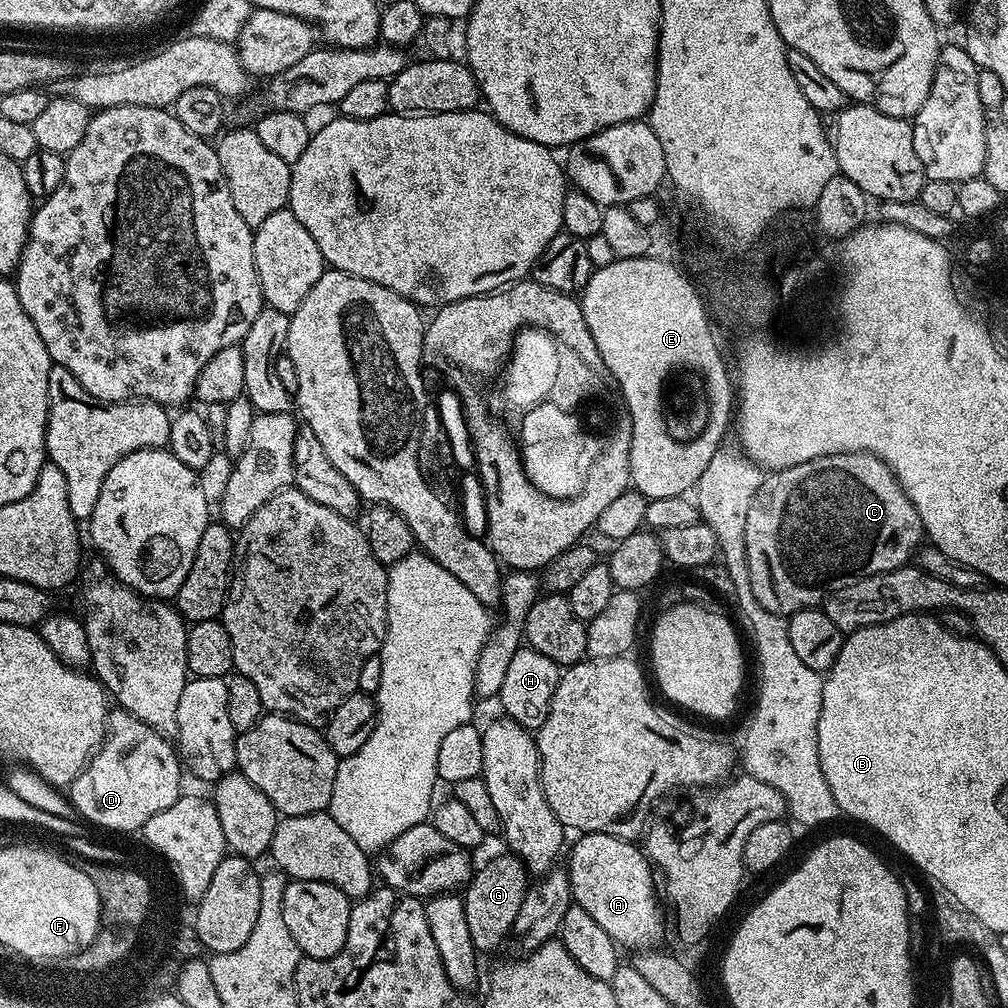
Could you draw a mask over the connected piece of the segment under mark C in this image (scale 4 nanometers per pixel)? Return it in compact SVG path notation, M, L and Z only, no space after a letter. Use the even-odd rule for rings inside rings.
M847 452L846 454L830 454L822 458L814 458L810 462L802 462L798 466L769 471L763 477L759 490L754 494L746 519L746 559L749 562L750 586L754 589L754 598L758 598L758 602L762 606L766 606L766 610L787 618L793 612L802 611L803 608L823 605L831 593L838 591L845 584L905 567L911 561L908 559L911 556L913 559L917 555L924 539L924 526L918 518L918 510L914 510L910 498L902 490L894 473L886 466L886 462L882 462L869 452Z

